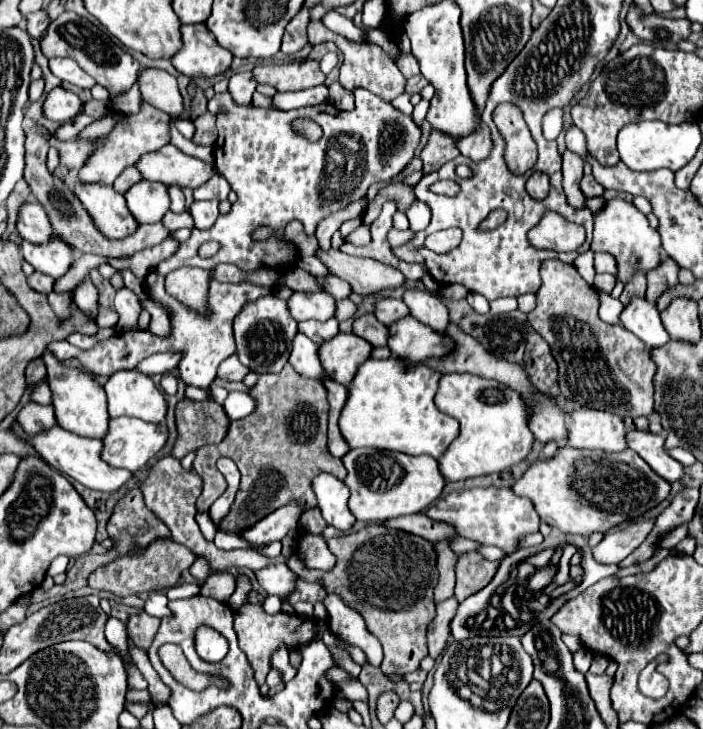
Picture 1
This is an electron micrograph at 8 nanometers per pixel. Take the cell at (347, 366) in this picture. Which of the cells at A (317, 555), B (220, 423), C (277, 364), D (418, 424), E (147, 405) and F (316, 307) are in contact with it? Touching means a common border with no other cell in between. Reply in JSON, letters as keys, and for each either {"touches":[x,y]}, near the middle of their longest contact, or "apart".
{"A":"apart","B":"apart","C":"apart","D":{"touches":[356,370]},"E":"apart","F":"apart"}

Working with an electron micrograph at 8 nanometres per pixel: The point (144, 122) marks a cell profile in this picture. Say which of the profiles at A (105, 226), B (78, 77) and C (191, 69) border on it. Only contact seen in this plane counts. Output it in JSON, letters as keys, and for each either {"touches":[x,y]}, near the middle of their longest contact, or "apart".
{"A":{"touches":[95,182]},"B":"apart","C":"apart"}

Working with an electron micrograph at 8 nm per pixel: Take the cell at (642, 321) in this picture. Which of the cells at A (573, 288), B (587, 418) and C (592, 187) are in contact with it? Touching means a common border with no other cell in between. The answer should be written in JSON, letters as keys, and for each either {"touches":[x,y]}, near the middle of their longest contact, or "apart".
{"A":{"touches":[635,335]},"B":"apart","C":"apart"}

